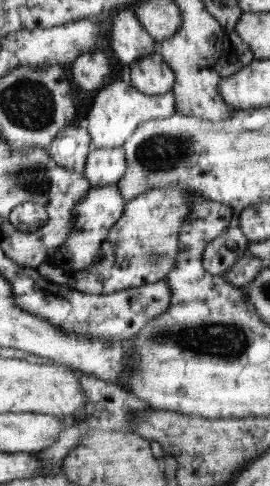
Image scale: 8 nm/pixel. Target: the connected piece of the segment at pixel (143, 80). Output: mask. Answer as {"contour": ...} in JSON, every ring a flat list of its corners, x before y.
{"contour":[[159,52,130,66,130,82,148,95,164,94,174,89,175,74]]}

